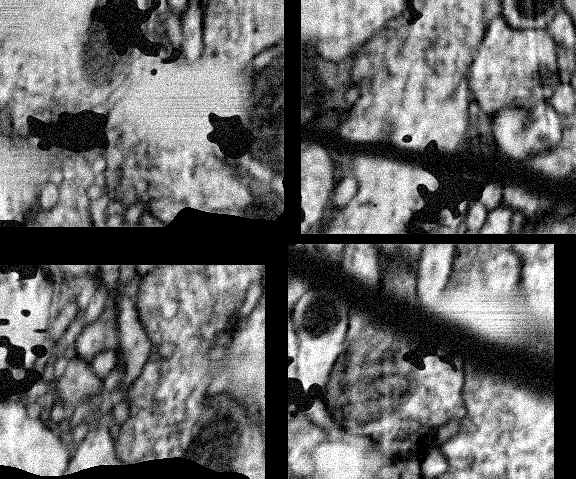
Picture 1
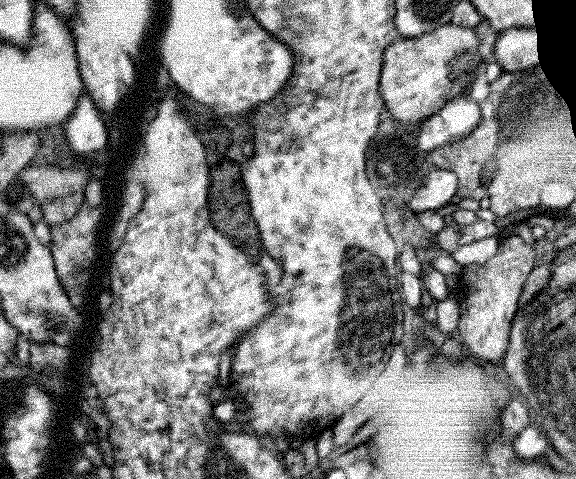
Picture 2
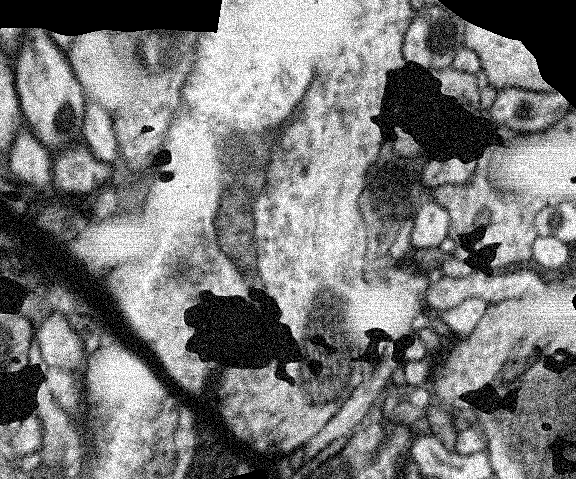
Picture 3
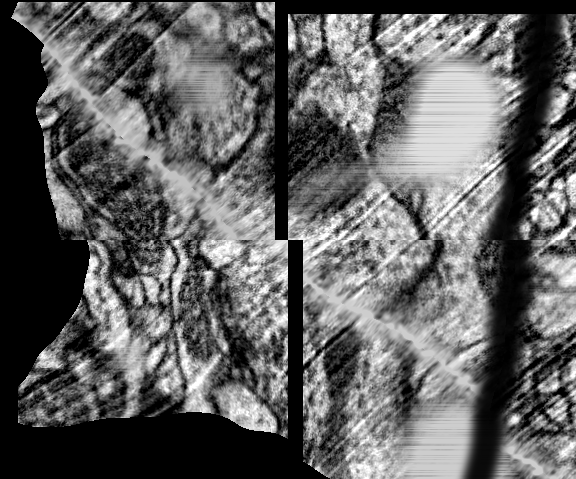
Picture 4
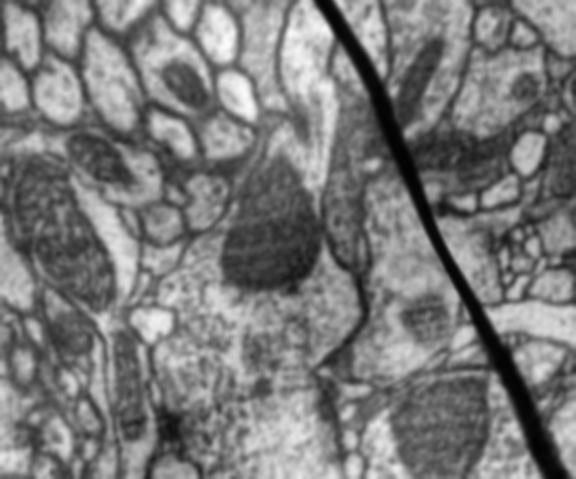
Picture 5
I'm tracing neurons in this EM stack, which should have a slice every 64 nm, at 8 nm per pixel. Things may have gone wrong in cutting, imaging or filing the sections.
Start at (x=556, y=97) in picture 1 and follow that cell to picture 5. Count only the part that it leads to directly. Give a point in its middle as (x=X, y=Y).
(x=551, y=126)

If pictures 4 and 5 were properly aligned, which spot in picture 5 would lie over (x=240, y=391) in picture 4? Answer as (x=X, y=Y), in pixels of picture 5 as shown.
(x=164, y=459)

